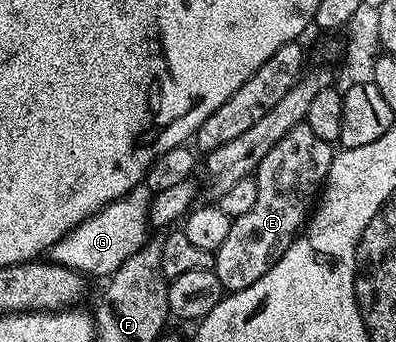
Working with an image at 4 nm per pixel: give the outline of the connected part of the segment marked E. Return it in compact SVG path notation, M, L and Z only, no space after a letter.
M304 123L292 127L267 152L255 172L255 204L247 215L233 218L231 232L213 254L212 270L222 290L229 293L243 291L243 287L251 287L251 283L263 279L263 275L279 263L283 251L287 251L297 234L302 232L322 192L334 156L334 146L319 139L319 135Z

